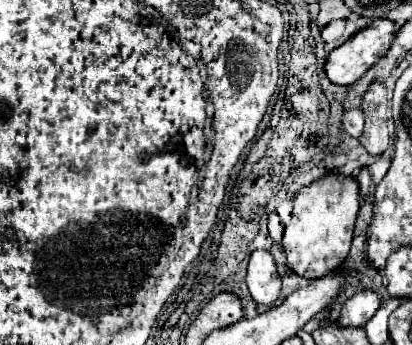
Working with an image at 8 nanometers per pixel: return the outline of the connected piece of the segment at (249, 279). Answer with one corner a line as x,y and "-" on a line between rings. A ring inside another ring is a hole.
256,249
250,255
248,261
248,273
246,273
246,285
250,289
250,295
260,305
270,305
280,295
280,275
276,271
274,259
268,251

